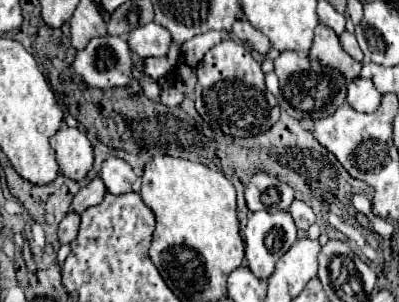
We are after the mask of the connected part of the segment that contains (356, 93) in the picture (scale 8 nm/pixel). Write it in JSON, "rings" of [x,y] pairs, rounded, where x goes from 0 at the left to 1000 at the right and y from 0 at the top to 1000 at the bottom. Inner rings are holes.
{"rings":[[[885,262],[870,288],[870,341],[895,368],[945,368],[955,348],[960,315],[940,295],[925,262]]]}

